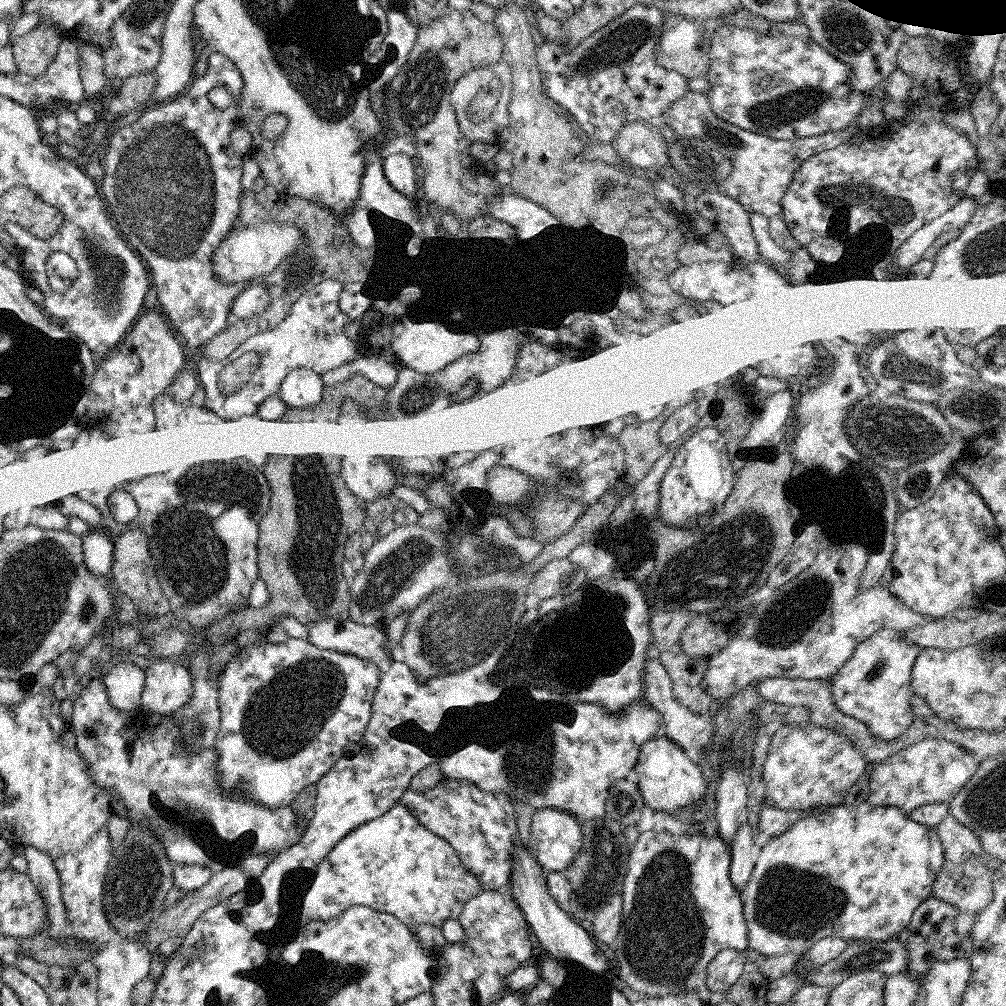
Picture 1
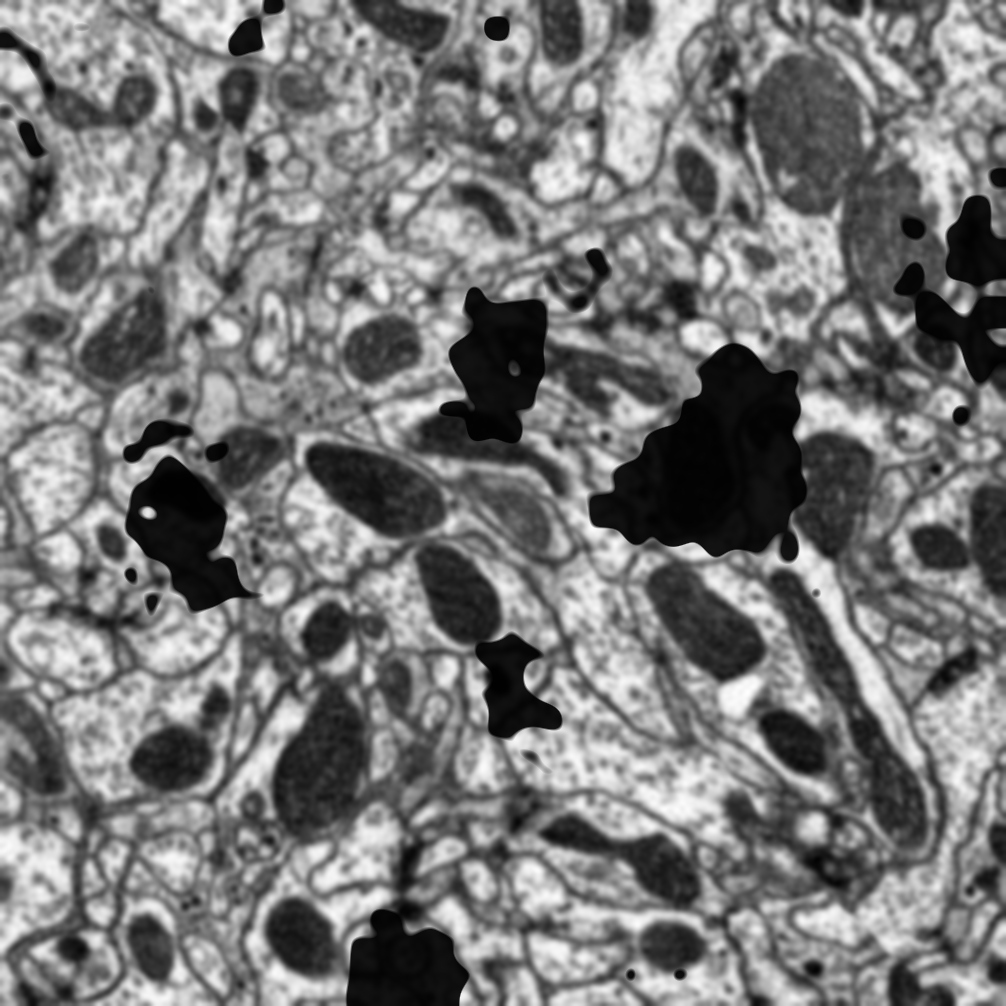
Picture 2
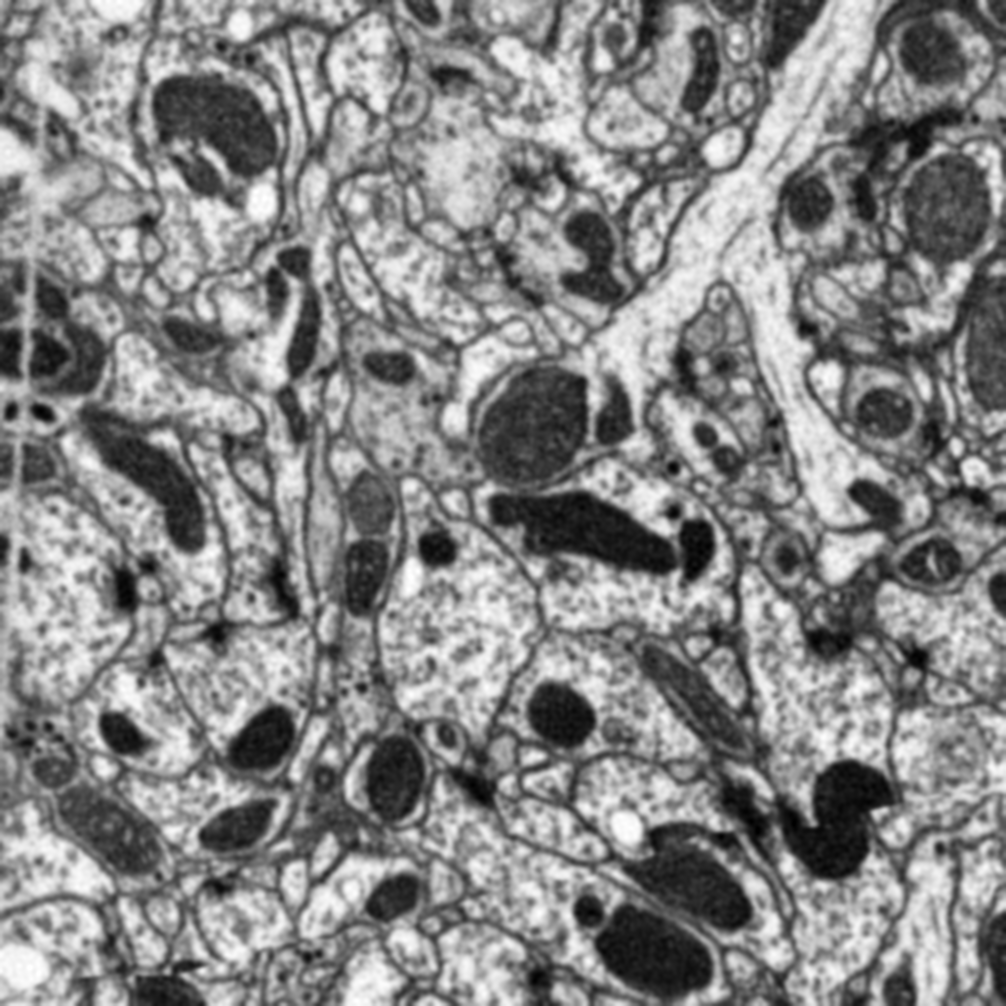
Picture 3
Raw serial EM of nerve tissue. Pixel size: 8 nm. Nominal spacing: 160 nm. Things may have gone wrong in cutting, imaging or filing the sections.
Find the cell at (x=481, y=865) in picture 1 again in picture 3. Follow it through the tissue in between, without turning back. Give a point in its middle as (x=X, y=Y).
(x=554, y=784)

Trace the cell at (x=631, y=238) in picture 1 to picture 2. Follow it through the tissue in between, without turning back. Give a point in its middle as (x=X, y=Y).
(x=347, y=109)

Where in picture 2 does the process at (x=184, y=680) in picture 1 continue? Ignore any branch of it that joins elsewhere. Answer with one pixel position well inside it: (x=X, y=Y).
(x=872, y=623)

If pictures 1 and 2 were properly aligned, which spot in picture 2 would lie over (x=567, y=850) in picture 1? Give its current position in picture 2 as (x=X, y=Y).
(x=428, y=675)

